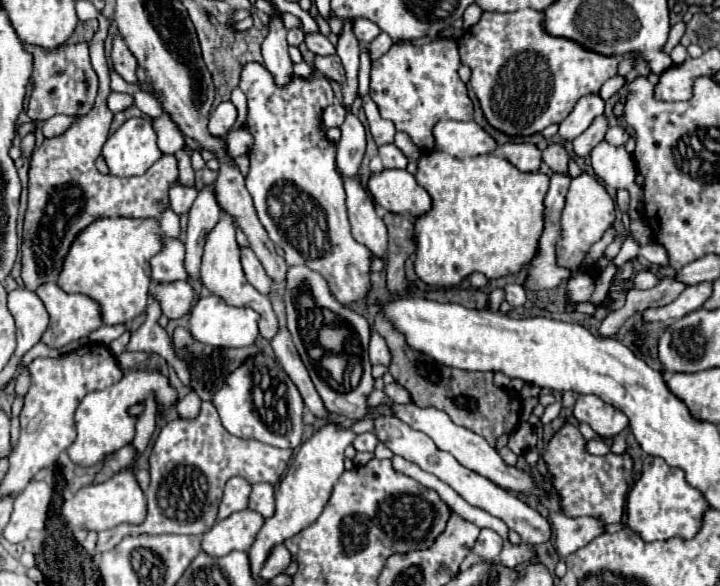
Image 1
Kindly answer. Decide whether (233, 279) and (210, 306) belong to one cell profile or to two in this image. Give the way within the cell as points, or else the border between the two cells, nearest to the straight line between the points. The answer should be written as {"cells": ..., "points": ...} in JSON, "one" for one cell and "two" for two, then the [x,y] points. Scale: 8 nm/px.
{"cells":"two","points":[[210,293],[217,294],[232,306],[251,308],[258,312],[261,316],[258,324],[259,334]]}

